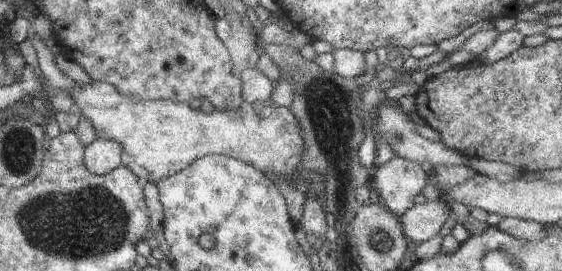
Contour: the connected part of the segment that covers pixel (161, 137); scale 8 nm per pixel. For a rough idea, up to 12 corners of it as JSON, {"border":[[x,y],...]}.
{"border":[[93,81],[68,90],[121,165],[155,184],[223,155],[301,169],[290,108],[192,109]]}

